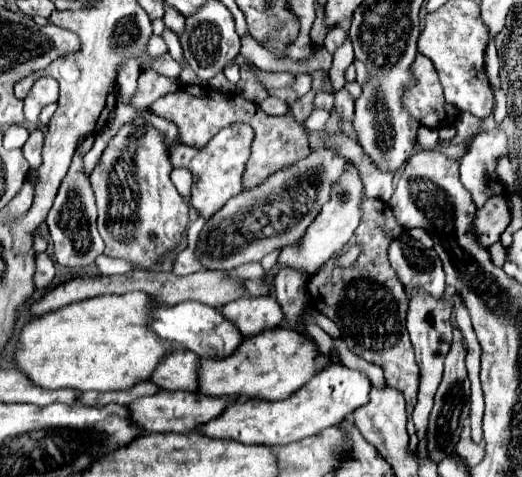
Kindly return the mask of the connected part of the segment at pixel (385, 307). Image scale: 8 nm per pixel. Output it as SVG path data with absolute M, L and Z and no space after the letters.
M364 199L362 201L362 219L352 237L352 243L360 243L364 249L358 261L350 269L340 269L336 257L326 261L308 281L308 293L314 301L314 307L332 319L346 345L360 353L372 365L382 367L386 383L394 389L404 391L406 409L408 409L408 435L410 435L410 449L418 447L418 435L412 423L412 411L418 397L418 383L420 371L414 359L414 349L408 339L406 331L406 291L400 283L398 273L392 269L388 261L388 245L396 235L402 233L402 225L394 219L394 213L388 203L378 199Z

